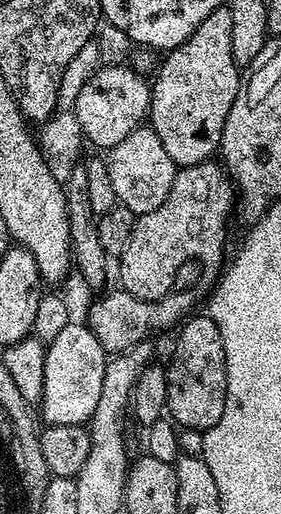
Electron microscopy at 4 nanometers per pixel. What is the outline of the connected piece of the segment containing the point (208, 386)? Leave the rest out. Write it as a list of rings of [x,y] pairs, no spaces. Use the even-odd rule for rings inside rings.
[[[192,316],[178,327],[175,338],[175,351],[171,363],[166,363],[167,371],[167,408],[176,427],[197,429],[213,428],[225,412],[227,395],[227,373],[225,372],[225,344],[221,344],[221,332],[213,324],[210,316]]]

